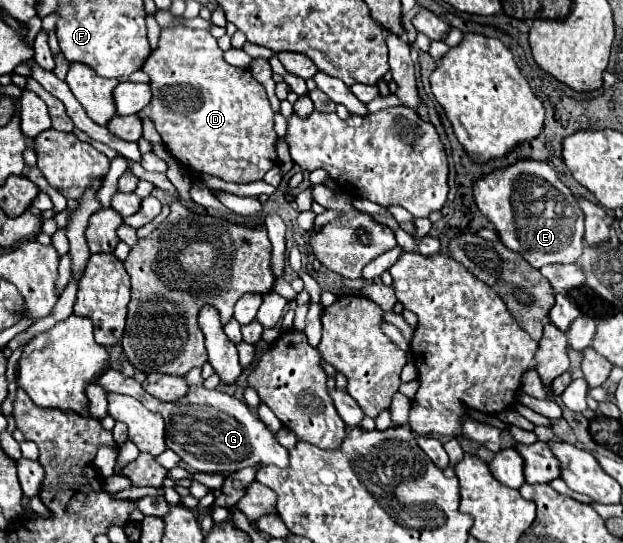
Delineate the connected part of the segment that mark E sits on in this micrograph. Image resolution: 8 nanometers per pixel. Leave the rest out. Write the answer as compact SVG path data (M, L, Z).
M519 159L511 167L495 169L473 183L473 199L477 209L495 225L499 241L507 245L511 251L517 251L535 269L551 263L575 263L581 257L583 213L569 187L563 185L563 181L551 165L537 159Z

